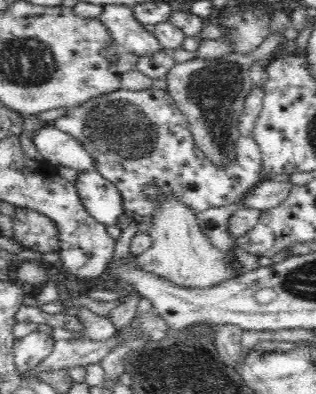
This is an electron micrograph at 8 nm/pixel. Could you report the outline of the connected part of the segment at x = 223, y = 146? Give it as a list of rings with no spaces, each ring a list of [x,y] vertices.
[[[269,34],[249,55],[231,53],[221,59],[191,59],[185,63],[176,63],[165,75],[167,91],[174,99],[176,106],[185,116],[189,130],[193,134],[195,145],[205,157],[217,167],[227,167],[237,159],[237,139],[239,139],[239,119],[243,116],[243,105],[247,93],[251,91],[252,82],[249,77],[253,63],[264,63],[267,56],[278,51],[278,44],[284,43],[281,34]]]

